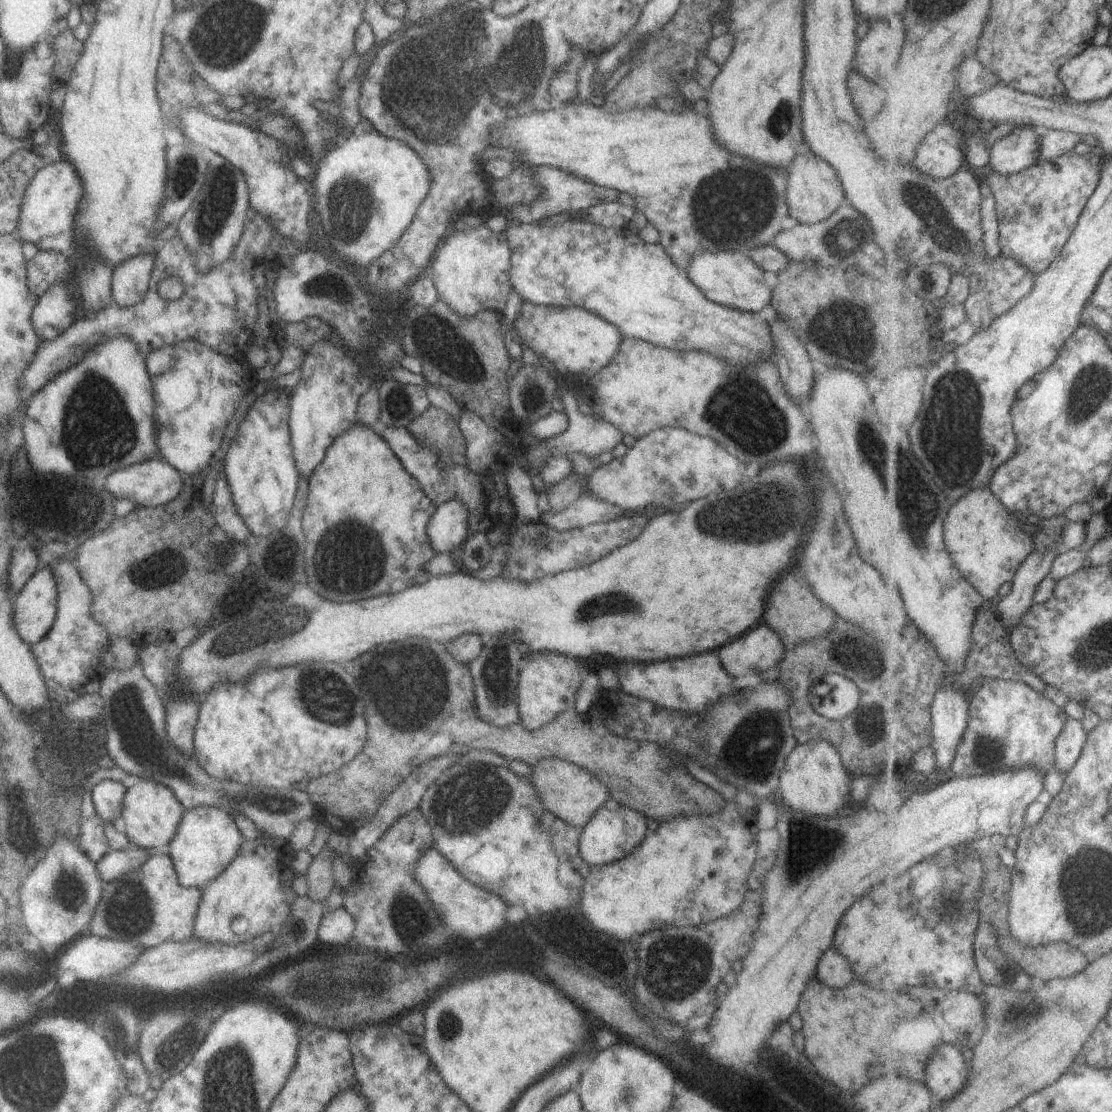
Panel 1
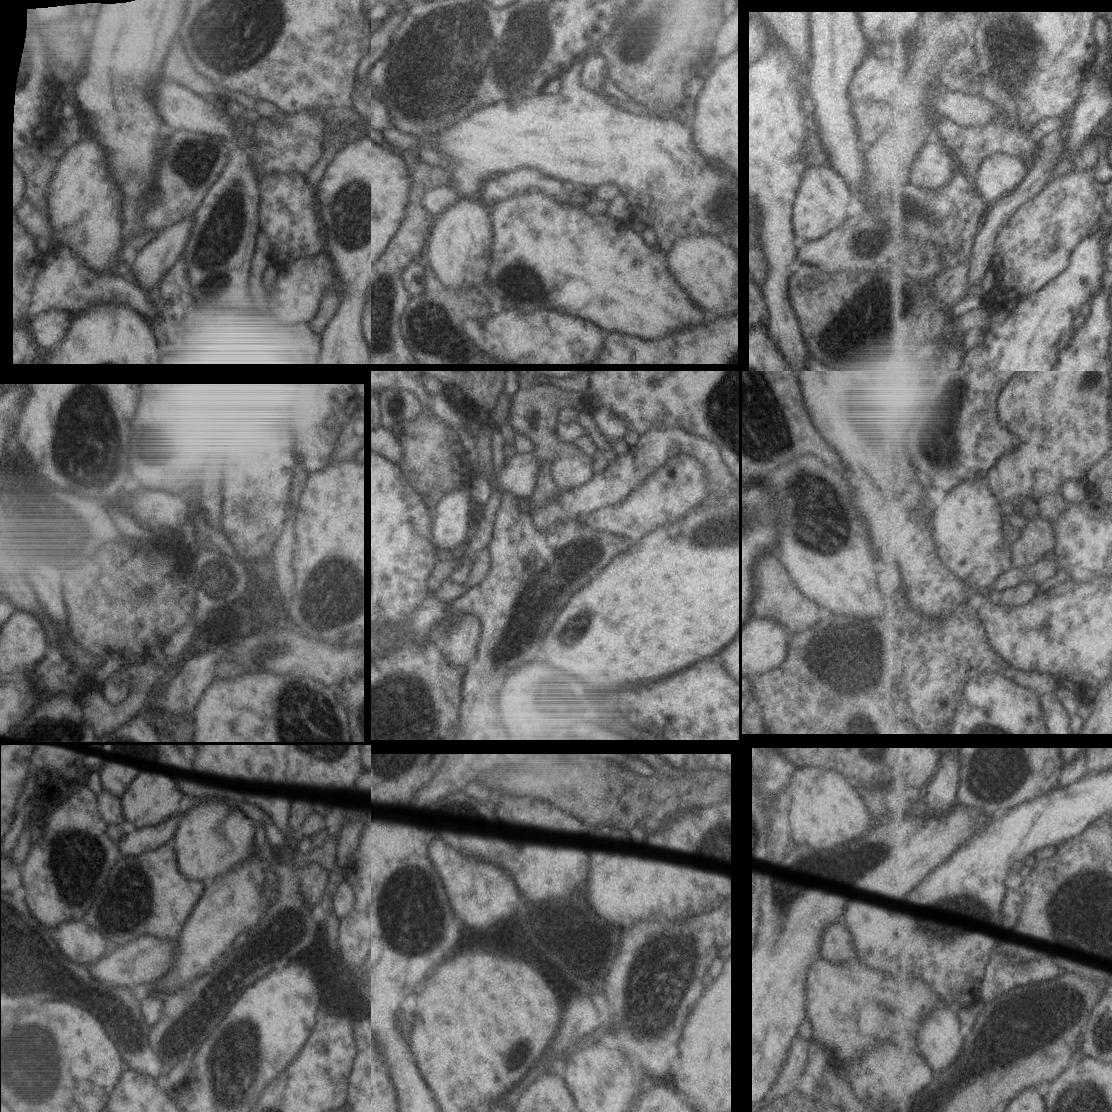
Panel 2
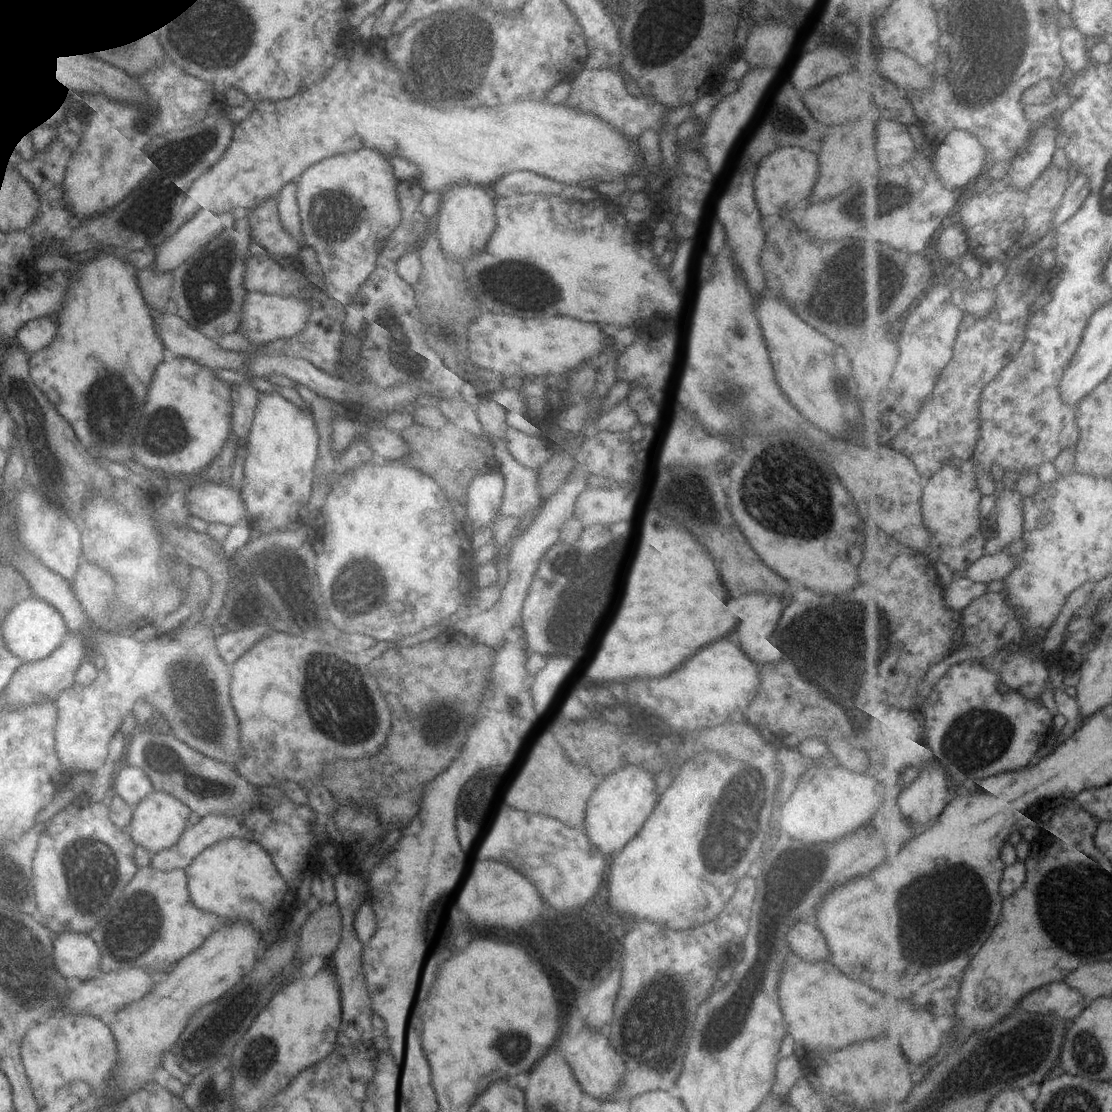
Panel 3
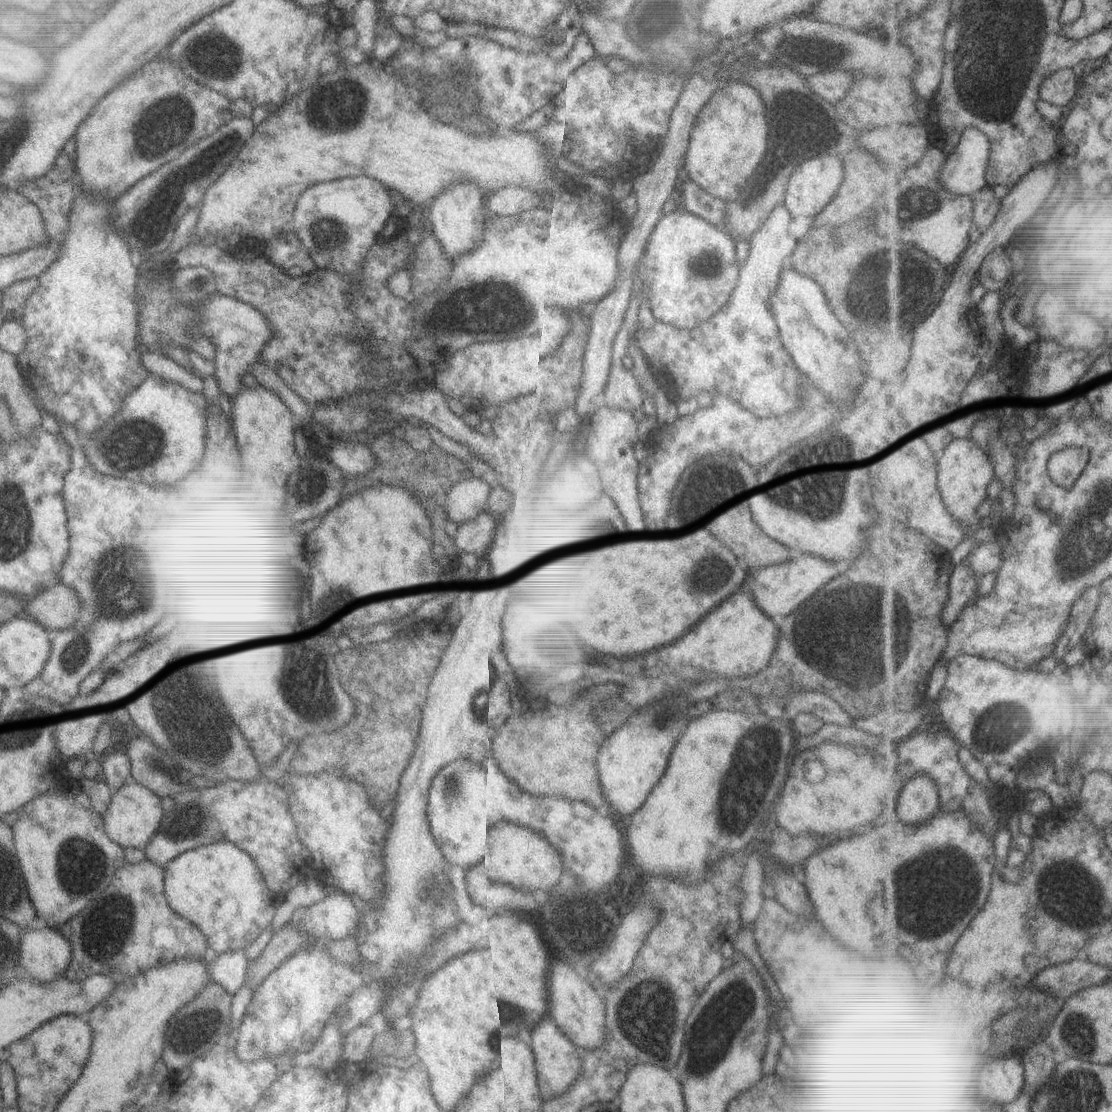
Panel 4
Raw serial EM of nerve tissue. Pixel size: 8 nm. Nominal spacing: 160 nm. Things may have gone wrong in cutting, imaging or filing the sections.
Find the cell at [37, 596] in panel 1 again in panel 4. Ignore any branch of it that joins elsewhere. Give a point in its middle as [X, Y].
[18, 651]

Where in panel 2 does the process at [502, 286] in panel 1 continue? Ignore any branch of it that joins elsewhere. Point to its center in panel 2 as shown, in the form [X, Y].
[458, 248]

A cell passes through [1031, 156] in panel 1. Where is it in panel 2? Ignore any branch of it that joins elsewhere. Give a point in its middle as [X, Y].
[999, 176]

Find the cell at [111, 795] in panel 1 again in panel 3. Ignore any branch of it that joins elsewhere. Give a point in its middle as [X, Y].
[131, 785]

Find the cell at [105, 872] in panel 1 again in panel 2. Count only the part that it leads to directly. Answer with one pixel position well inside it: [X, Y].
[140, 841]

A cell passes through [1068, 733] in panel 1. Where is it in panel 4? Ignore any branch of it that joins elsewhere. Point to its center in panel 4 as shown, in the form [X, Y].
[1059, 543]

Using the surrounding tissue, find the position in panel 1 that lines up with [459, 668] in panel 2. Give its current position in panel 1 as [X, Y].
[466, 650]

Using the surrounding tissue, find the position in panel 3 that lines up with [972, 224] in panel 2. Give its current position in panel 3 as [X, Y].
[948, 200]

